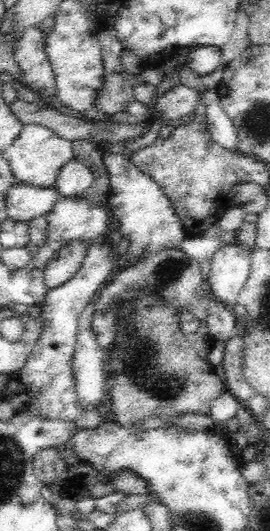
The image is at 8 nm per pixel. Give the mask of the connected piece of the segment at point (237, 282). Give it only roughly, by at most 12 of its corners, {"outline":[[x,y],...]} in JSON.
{"outline":[[224,244],[211,260],[207,290],[237,304],[251,249]]}

